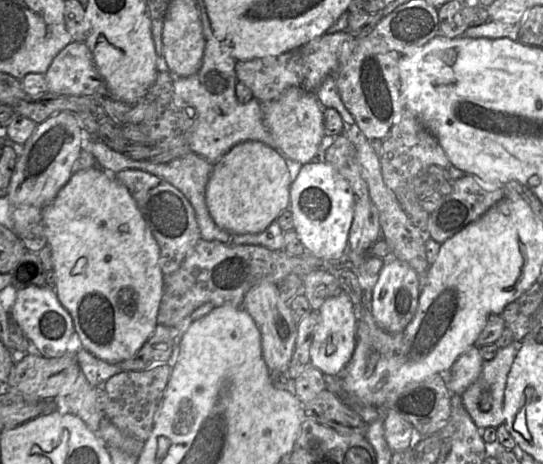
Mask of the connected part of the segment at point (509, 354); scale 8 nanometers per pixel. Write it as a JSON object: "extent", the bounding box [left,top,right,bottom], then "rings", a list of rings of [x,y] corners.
{"extent":[461,342,520,430],"rings":[[[516,342],[499,348],[493,359],[484,361],[478,379],[461,394],[464,408],[480,430],[504,425],[507,376],[519,349],[520,343]]]}

